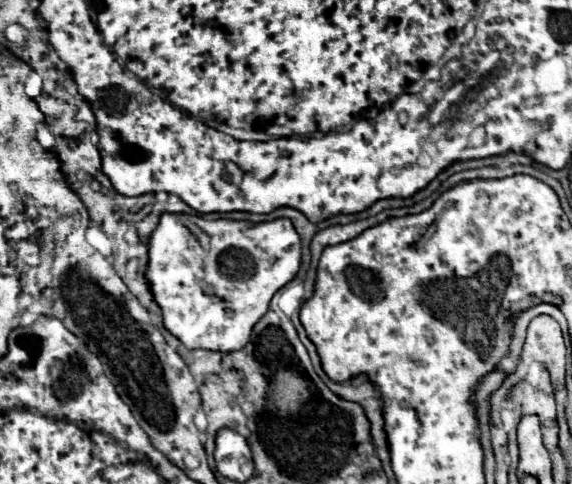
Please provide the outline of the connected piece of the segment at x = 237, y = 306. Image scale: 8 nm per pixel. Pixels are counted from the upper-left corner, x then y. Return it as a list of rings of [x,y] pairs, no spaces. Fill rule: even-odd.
[[[163,212],[149,236],[147,282],[163,312],[163,326],[187,348],[241,350],[273,294],[291,282],[301,264],[301,242],[289,218],[271,222],[205,220]],[[201,232],[207,240],[201,240]]]

